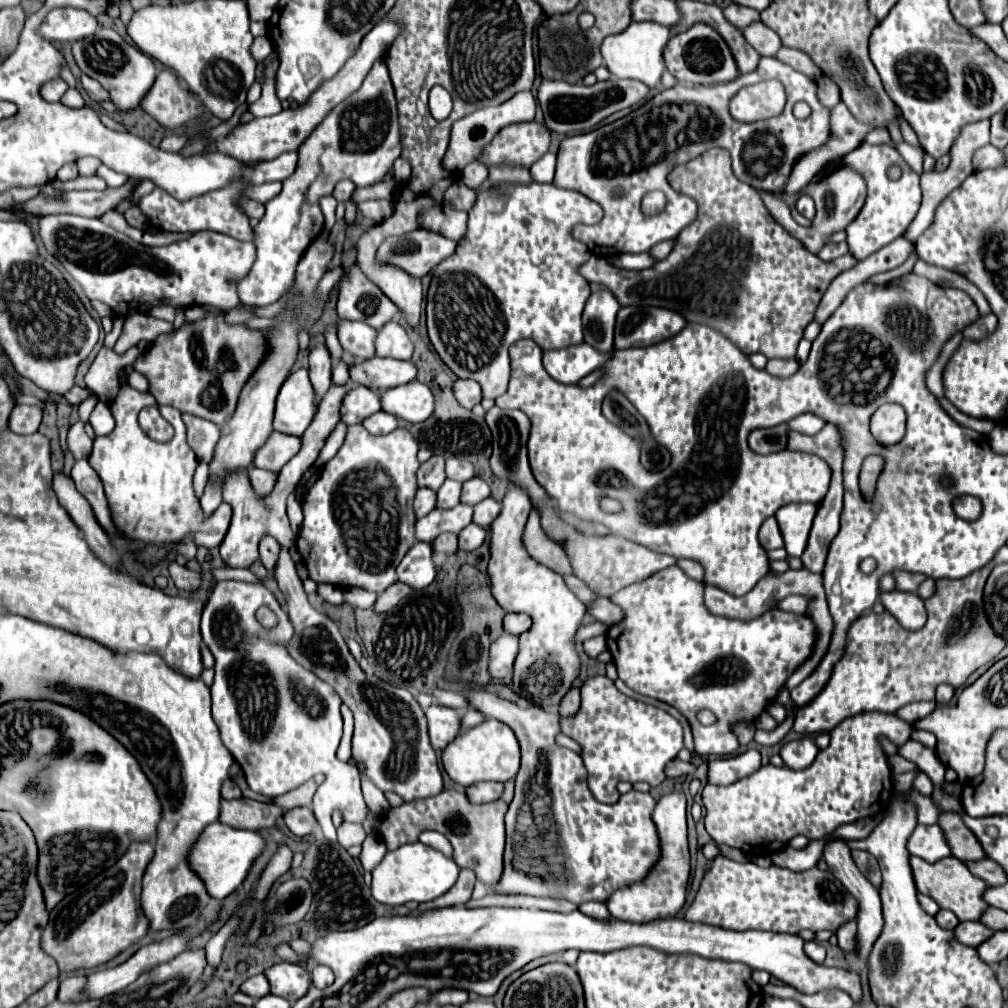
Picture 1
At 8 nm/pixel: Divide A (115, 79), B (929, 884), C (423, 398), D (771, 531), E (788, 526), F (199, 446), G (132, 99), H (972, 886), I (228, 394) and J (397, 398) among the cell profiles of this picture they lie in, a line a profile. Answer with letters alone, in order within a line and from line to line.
A G
B H
C J
D
E
F
I

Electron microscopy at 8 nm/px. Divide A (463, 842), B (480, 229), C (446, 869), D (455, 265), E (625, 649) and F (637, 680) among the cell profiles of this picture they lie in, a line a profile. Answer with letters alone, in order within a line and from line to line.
A
B D
C
E F

